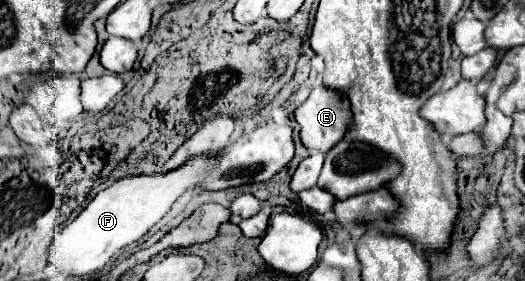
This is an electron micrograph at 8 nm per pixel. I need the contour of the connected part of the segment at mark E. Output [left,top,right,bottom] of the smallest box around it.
[295,85,349,153]

